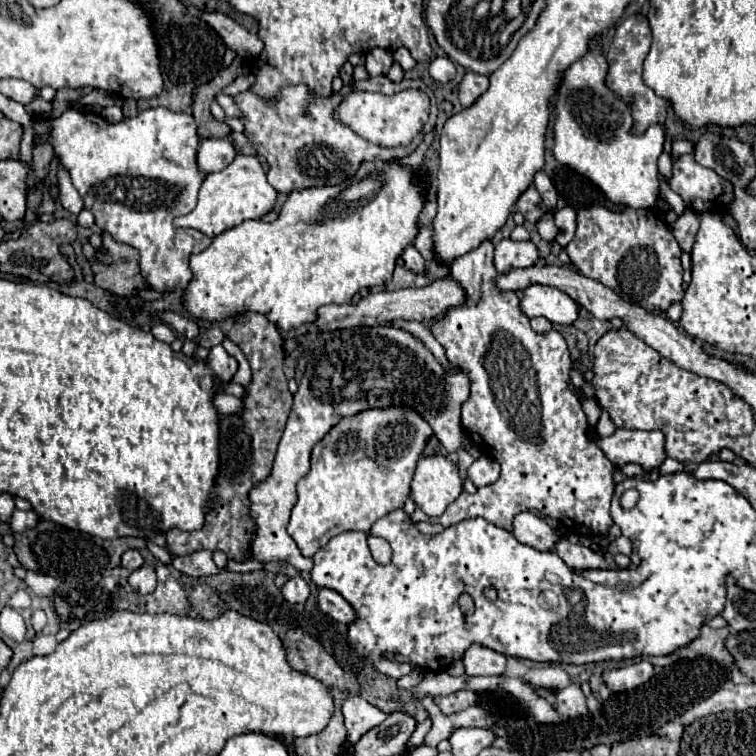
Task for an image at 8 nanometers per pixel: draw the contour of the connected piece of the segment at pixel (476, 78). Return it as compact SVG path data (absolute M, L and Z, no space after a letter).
M475 72L465 74L465 78L459 84L459 100L463 108L471 108L471 104L475 104L475 100L479 100L483 92L487 92L487 80L489 78L483 74L475 74Z

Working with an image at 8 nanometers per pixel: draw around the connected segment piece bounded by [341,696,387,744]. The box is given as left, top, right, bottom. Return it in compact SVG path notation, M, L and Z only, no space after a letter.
M345 696L341 712L345 716L349 744L355 744L367 730L371 730L373 726L381 724L387 718L385 712L371 706L367 700L363 700L359 696Z

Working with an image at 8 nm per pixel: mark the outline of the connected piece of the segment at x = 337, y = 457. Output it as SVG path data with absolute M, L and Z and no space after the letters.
M409 408L365 410L353 418L343 418L337 426L333 426L327 436L315 444L311 452L311 470L297 484L299 498L291 510L291 522L287 530L293 538L297 538L297 546L303 556L311 558L321 546L325 546L333 536L341 532L367 532L379 518L387 516L391 510L403 508L411 492L417 458L431 436L433 430L429 428L429 424Z

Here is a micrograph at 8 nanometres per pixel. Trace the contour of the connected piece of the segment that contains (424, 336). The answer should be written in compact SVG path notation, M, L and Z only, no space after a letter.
M393 322L393 326L399 326L399 328L411 332L413 336L417 336L417 338L419 338L419 340L433 352L433 356L443 364L443 368L451 370L451 362L445 358L445 350L443 350L443 346L433 338L433 334L431 334L421 322Z

